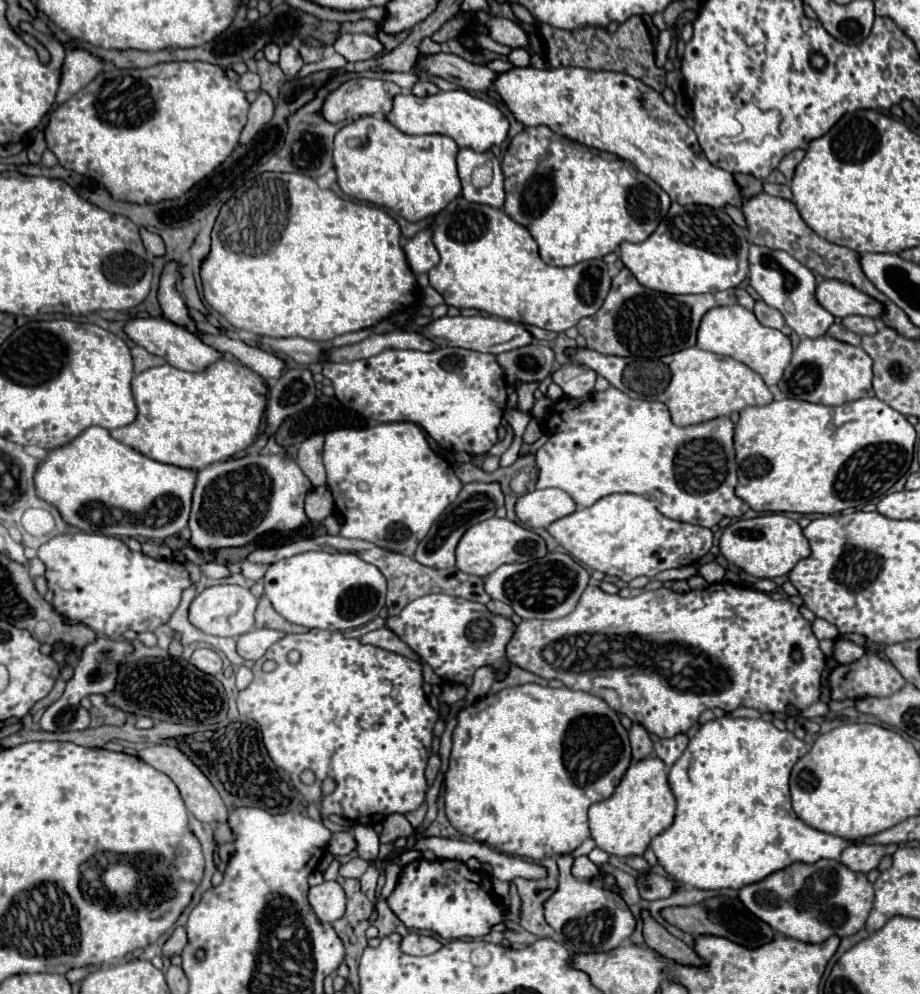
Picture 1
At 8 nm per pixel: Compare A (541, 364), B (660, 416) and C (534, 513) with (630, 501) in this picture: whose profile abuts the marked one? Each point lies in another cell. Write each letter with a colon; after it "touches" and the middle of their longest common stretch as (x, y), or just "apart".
A: apart
B: touches (651, 502)
C: touches (561, 517)

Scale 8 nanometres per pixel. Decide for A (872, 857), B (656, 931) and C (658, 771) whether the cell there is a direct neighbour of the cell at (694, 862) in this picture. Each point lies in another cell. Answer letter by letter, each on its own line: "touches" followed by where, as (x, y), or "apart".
A: touches (843, 850)
B: apart
C: touches (674, 812)

